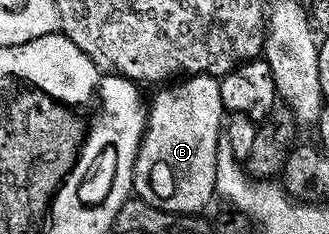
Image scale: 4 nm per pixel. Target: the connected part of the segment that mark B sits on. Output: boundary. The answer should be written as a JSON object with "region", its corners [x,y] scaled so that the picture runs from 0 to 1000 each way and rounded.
{"region":[[[565,325],[550,350],[529,350],[514,368],[483,372],[477,389],[471,389],[483,393],[471,402],[468,432],[453,432],[444,556],[432,573],[432,620],[419,632],[419,671],[407,697],[407,799],[401,808],[404,833],[416,842],[416,850],[450,863],[450,880],[474,880],[486,897],[511,897],[514,906],[602,915],[617,902],[611,889],[620,885],[638,850],[653,850],[657,658],[663,654],[663,603],[681,564],[681,466],[675,457],[663,350],[666,329],[660,325]]]}

